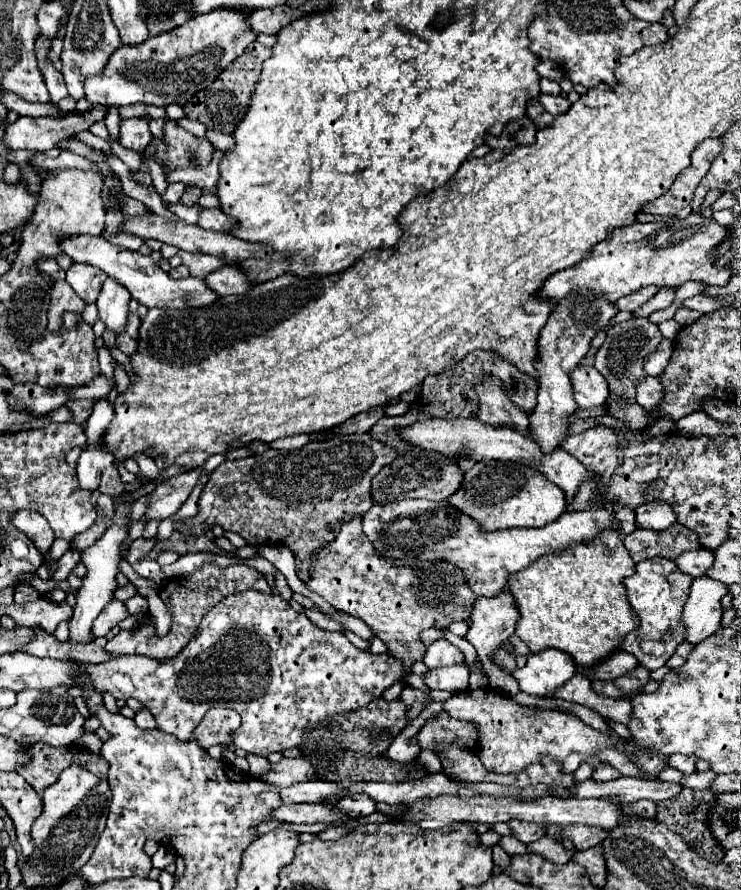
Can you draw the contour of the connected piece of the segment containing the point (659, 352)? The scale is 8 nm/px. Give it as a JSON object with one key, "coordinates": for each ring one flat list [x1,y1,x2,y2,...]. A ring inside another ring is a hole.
{"coordinates":[[664,339,664,341,658,345,658,349,656,349,656,351,648,357,648,361,644,363,644,371,646,371,648,375,662,375,664,369,668,367,668,363,670,363,673,350,673,342]]}

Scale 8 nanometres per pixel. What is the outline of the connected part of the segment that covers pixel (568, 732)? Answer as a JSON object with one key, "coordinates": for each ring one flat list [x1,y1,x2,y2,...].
{"coordinates":[[490,687,452,695,444,703,444,711,448,711,456,719,470,721,480,727,482,745,478,757,484,763,484,767,494,773,520,773,524,767,532,765,540,757,552,757,554,761,562,763,568,755,580,753,584,759,592,759,608,749,628,755,628,759,638,765,644,779,658,779,660,773,668,767,668,757,658,753,654,747,644,747,632,739,622,739,622,737,614,739,586,725,574,713,544,711,538,707,518,705,512,699,500,695,500,691]]}

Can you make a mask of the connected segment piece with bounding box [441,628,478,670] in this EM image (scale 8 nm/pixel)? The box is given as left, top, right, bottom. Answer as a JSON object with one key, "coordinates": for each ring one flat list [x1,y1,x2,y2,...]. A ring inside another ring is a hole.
{"coordinates":[[441,628,441,630,444,632,445,639,450,641,462,651,465,657,466,665,471,670,478,660,475,648,464,637,454,635,448,628]]}

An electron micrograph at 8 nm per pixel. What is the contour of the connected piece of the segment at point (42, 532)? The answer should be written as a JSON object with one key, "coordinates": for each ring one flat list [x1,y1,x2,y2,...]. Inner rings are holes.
{"coordinates":[[18,511,14,515,12,523,20,531,24,531,36,543,36,547,40,547,40,551,44,551,44,557,48,559,48,549,54,541,54,535,52,535,52,529,48,527,48,521,44,517,40,517,36,511]]}

